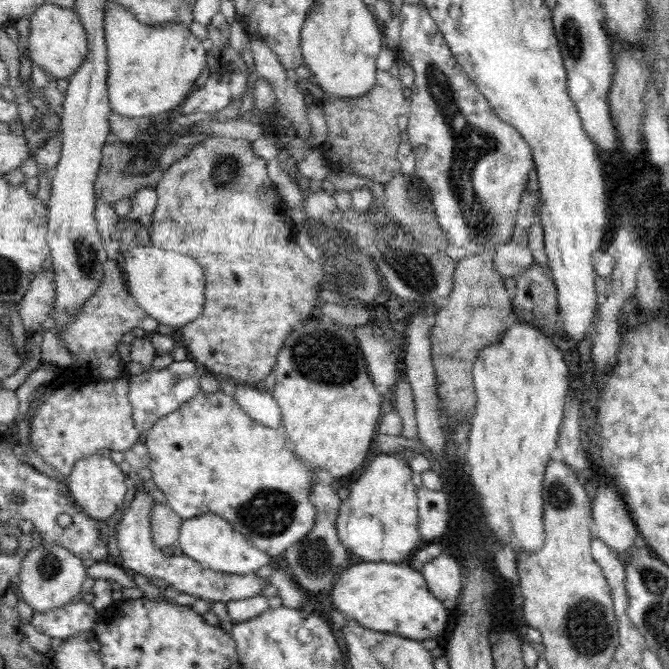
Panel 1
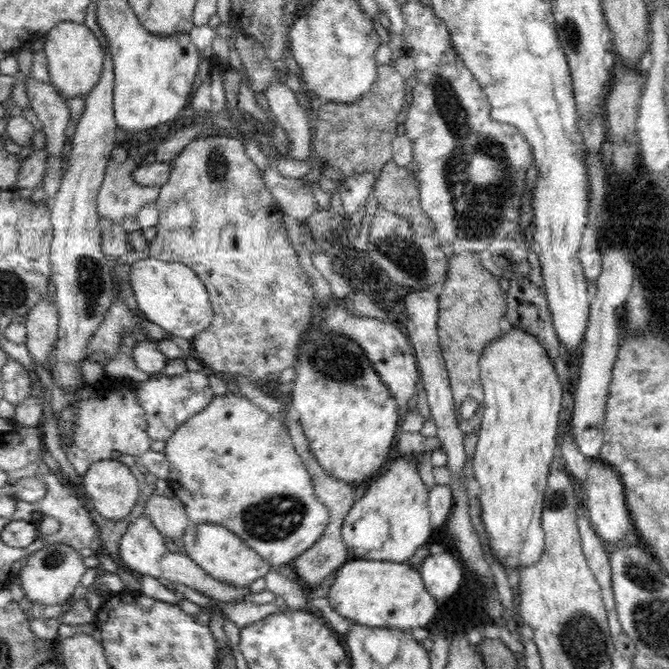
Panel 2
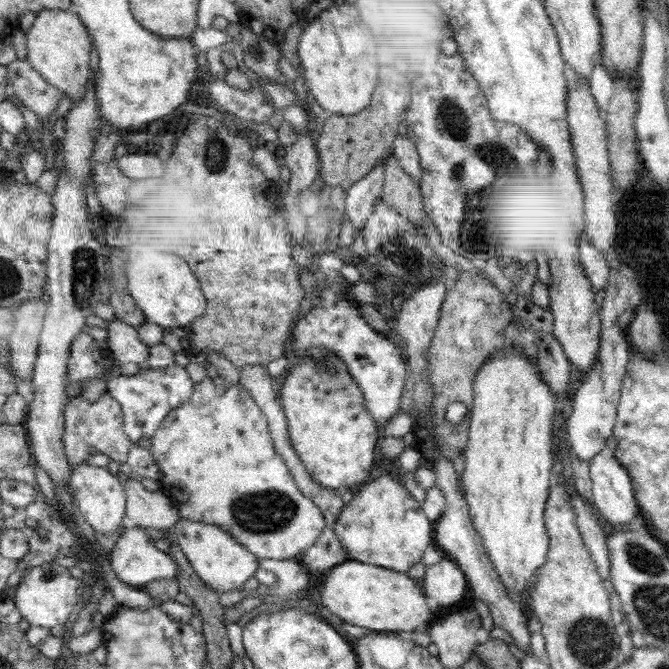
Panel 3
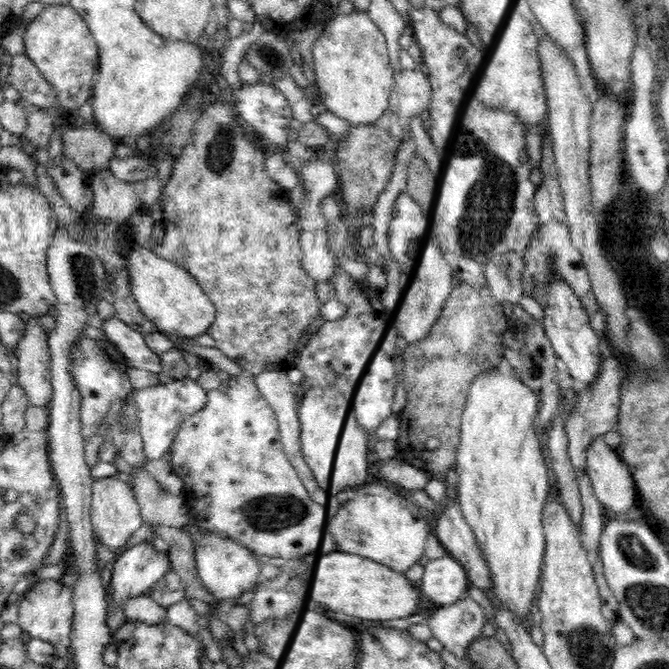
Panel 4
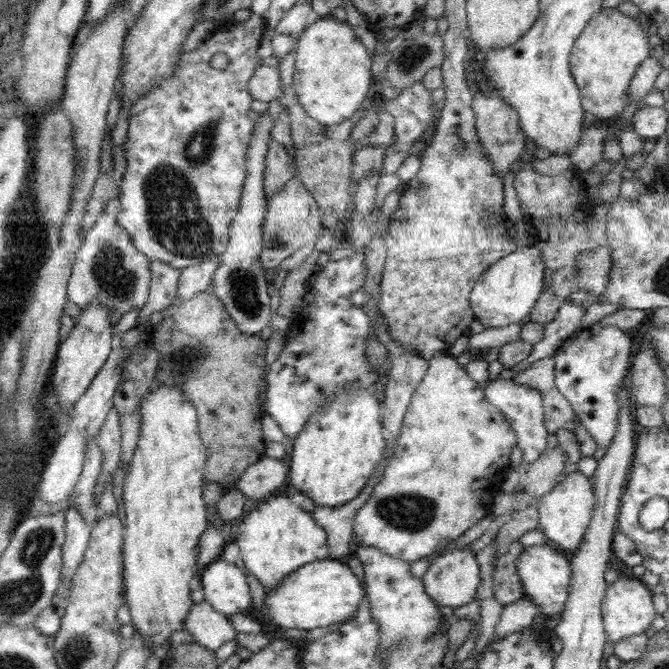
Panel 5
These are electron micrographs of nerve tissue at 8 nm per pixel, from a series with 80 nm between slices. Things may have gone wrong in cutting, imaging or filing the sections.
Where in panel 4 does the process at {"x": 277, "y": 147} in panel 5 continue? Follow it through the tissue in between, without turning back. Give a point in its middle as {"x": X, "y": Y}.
{"x": 423, "y": 187}

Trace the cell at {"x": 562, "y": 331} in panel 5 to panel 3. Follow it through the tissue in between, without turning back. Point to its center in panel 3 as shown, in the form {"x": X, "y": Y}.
{"x": 125, "y": 342}

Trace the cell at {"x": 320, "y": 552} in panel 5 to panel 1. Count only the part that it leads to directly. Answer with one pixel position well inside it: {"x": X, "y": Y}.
{"x": 379, "y": 522}

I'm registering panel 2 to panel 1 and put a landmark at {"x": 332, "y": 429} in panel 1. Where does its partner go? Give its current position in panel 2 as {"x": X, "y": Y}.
{"x": 351, "y": 429}

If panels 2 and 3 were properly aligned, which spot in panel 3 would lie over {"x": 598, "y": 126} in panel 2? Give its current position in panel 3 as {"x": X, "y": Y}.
{"x": 598, "y": 123}

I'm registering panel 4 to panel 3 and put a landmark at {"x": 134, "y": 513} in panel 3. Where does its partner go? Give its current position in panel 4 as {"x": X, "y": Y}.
{"x": 146, "y": 518}

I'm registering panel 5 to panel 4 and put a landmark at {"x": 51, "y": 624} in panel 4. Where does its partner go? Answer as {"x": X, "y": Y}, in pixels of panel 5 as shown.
{"x": 620, "y": 616}

